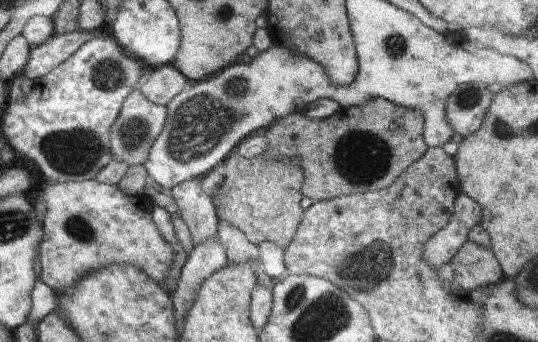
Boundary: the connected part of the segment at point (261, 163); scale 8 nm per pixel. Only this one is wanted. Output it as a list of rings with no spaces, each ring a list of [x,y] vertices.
[[[231,151],[215,169],[224,177],[220,195],[212,201],[219,220],[234,225],[256,246],[270,241],[285,249],[295,237],[304,212],[300,206],[304,198],[304,171],[300,161],[295,158],[280,160],[267,154],[246,158],[238,151]]]

